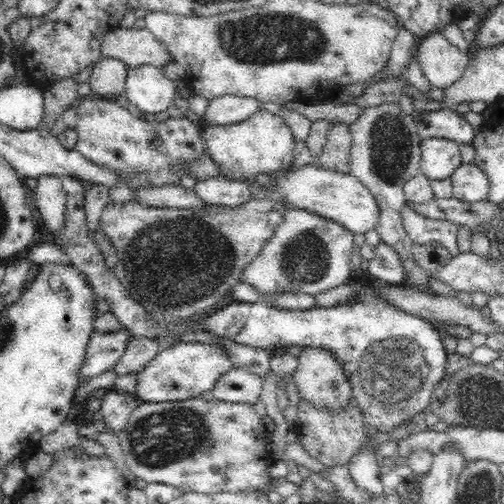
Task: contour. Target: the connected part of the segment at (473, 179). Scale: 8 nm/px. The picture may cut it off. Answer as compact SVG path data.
M463 163L450 176L454 198L464 202L486 201L489 178L484 171L472 163Z

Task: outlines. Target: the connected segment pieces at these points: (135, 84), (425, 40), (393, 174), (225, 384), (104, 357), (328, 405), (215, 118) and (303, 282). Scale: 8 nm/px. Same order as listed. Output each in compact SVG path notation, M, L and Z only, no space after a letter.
M154 65L128 68L125 82L127 99L143 113L158 114L173 104L175 81Z
M438 30L418 40L414 55L431 86L442 89L460 80L470 62L468 52L448 43Z
M384 102L379 106L368 107L358 115L356 122L350 124L351 158L350 174L355 176L370 193L374 195L380 216L376 222L375 230L379 233L381 241L390 245L396 253L404 270L409 277L409 284L422 290L434 291L427 286L428 277L419 264L416 264L412 252L413 242L407 235L406 229L400 218L400 211L407 204L404 184L412 176L420 173L421 138L418 135L416 115L405 114L400 110L400 105L394 102Z
M235 368L218 379L212 391L214 399L218 401L254 405L260 400L263 385L260 376L242 368Z
M124 327L112 333L98 333L95 330L88 343L80 379L88 380L112 370L133 337Z
M301 348L301 354L298 357L298 368L293 373L294 383L300 391L302 400L308 400L313 406L317 406L319 410L331 410L333 414L338 414L340 410L344 410L352 397L352 386L348 378L344 375L342 364L339 362L332 352L324 348Z
M224 95L211 100L207 105L202 124L226 126L250 118L261 109L259 100L238 95Z
M291 206L285 210L283 221L275 228L272 238L266 241L254 260L244 268L240 282L251 284L261 296L279 295L290 291L300 291L314 296L329 288L336 288L348 282L350 278L350 256L352 256L352 246L354 246L353 234L336 221L325 219L304 208Z

